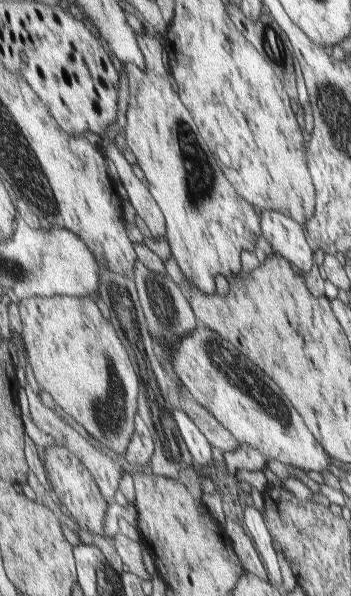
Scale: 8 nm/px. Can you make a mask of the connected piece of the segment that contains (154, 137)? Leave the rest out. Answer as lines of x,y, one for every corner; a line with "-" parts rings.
145,32
138,35
139,47
142,49
146,68
128,64
125,66
130,95
128,108
122,126
126,145
133,152
137,164
143,171
153,200
159,204
167,224
167,243
171,256
176,261
188,287
201,290
205,294
215,294
215,278
241,274
241,254
245,250
255,252
257,240
262,235
259,211
242,198
234,190
233,184
227,179
215,154
207,147
189,110
183,104
179,94
173,88
169,70
163,60
163,46
157,38

